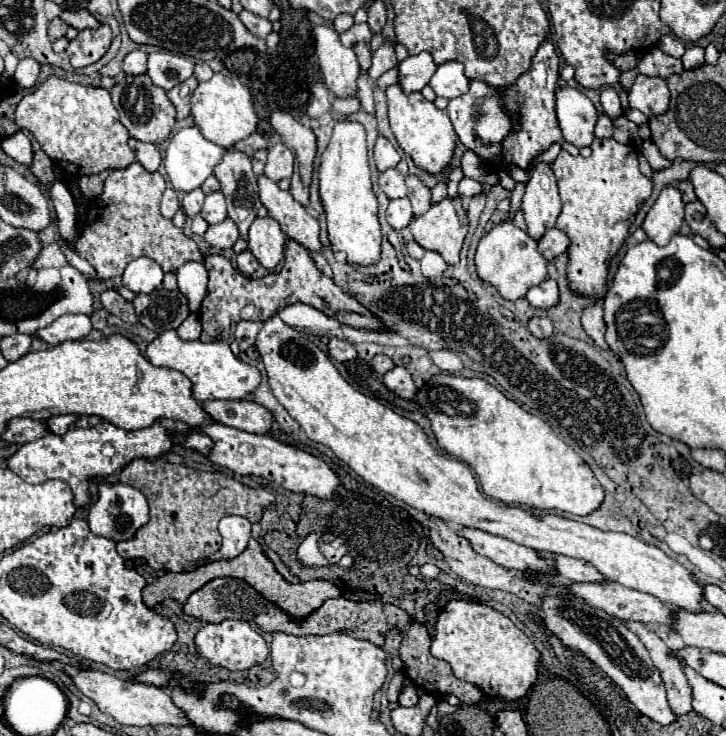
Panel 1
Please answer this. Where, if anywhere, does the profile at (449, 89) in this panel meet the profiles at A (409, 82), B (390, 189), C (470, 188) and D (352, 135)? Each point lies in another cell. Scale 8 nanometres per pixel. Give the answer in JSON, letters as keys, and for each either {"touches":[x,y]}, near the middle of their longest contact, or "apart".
{"A":{"touches":[432,74]},"B":"apart","C":"apart","D":"apart"}

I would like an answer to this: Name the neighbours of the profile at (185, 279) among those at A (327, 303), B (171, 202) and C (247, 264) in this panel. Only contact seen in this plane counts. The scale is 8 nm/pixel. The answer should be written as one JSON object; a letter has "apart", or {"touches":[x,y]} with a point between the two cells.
{"A":{"touches":[206,287]},"B":"apart","C":"apart"}

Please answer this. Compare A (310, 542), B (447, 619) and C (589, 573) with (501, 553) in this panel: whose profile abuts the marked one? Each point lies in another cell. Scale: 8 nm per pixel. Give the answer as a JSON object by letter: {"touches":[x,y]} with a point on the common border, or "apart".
{"A":"apart","B":"apart","C":{"touches":[547,560]}}

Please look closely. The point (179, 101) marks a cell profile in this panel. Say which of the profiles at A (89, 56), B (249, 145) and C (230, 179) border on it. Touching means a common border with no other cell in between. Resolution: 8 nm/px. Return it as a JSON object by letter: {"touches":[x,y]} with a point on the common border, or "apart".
{"A":"apart","B":"apart","C":"apart"}

